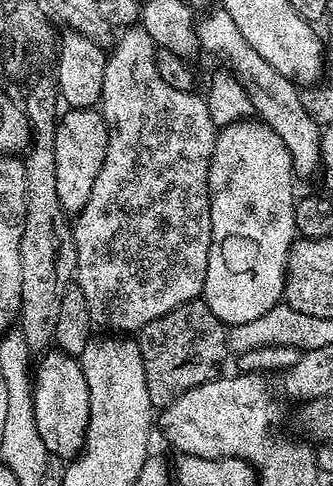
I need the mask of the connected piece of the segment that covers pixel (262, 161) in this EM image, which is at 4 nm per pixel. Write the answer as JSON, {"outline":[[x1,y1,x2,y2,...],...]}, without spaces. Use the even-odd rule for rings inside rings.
{"outline":[[245,121,243,123,231,123,229,127,219,128,216,137,216,154,212,156,210,173,208,174,208,193,210,196,210,221,212,222,212,234,214,241,210,245,208,254,208,264,206,265,206,290,202,296,203,303,218,317,225,325,235,325,254,321,262,317,270,308,277,306,284,298,284,273,288,269,288,254,292,248,294,240,297,238,295,227,295,207,297,200,292,197,292,181,294,174,292,168,291,155,289,155,286,145,282,143,282,138,278,137,274,129,261,121]]}

